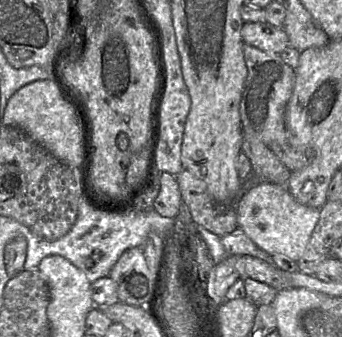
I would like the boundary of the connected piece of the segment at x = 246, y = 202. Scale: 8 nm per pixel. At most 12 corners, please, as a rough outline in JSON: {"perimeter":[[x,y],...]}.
{"perimeter":[[286,186],[242,193],[239,228],[269,255],[298,261],[320,209]]}

